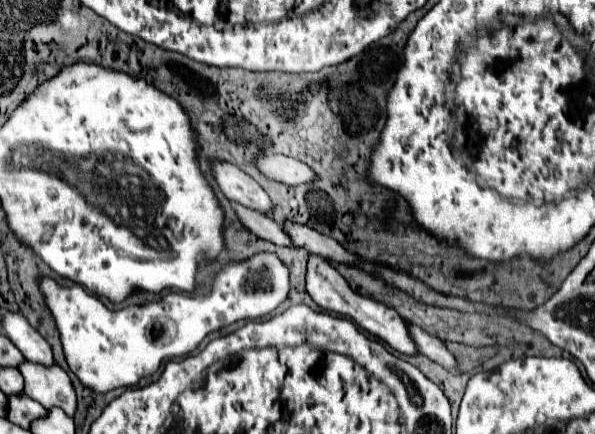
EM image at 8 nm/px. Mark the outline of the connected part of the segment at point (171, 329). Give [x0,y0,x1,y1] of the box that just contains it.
[40,253,290,393]

